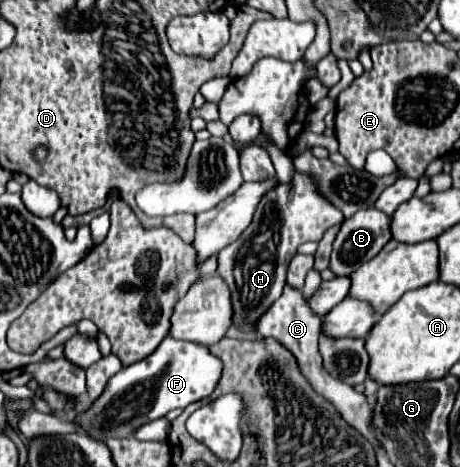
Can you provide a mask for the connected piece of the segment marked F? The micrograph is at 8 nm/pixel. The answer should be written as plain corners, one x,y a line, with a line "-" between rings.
166,336
150,356
114,374
102,396
94,400
86,412
78,414
74,422
98,442
106,442
108,438
132,438
140,426
166,416
174,408
186,408
188,404
210,396
220,372
222,362
212,356
208,348

